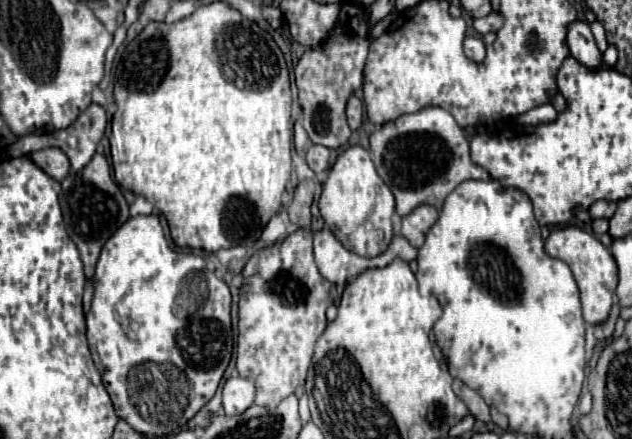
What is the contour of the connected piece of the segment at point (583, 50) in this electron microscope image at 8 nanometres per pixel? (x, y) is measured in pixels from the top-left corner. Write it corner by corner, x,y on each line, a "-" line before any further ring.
584,21
570,23
568,31
566,31
566,43
570,47
570,55
574,55
580,63
586,63
586,67
602,65
602,55
596,47
594,35
592,35
588,23
584,23

